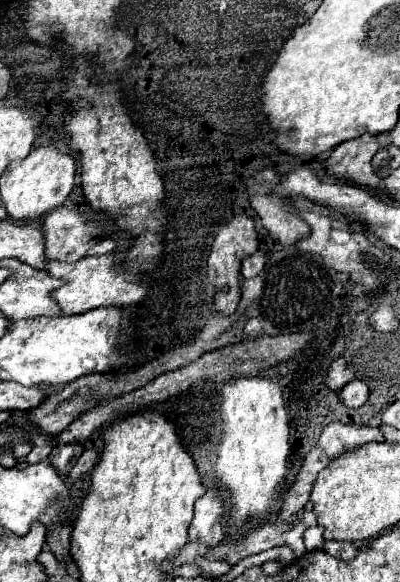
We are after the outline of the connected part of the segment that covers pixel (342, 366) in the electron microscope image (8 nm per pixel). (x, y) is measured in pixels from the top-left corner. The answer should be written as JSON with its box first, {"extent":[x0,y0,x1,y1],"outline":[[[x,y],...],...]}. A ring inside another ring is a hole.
{"extent":[324,358,354,392],"outline":[[[336,358],[336,360],[332,360],[332,364],[328,366],[324,384],[326,384],[328,390],[340,392],[352,378],[354,378],[354,372],[346,366],[346,360],[344,360],[344,358]]]}

